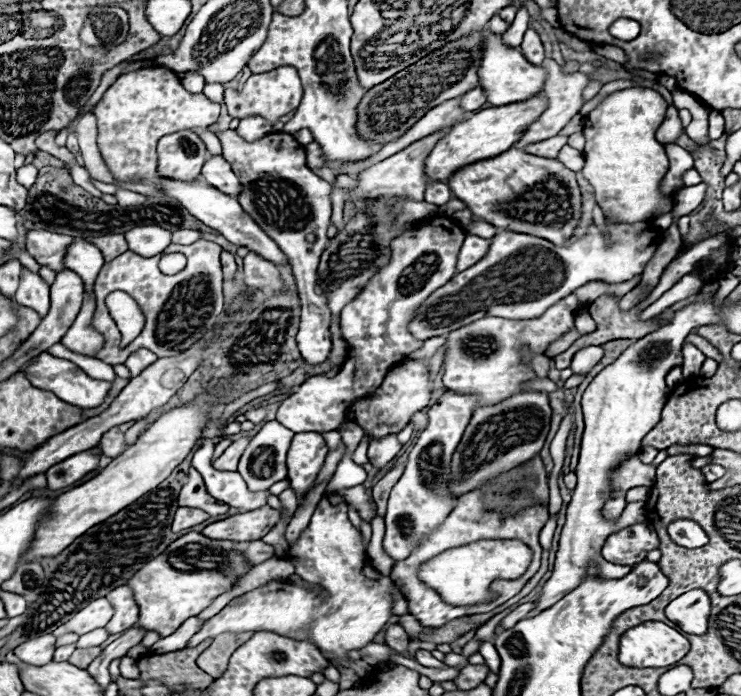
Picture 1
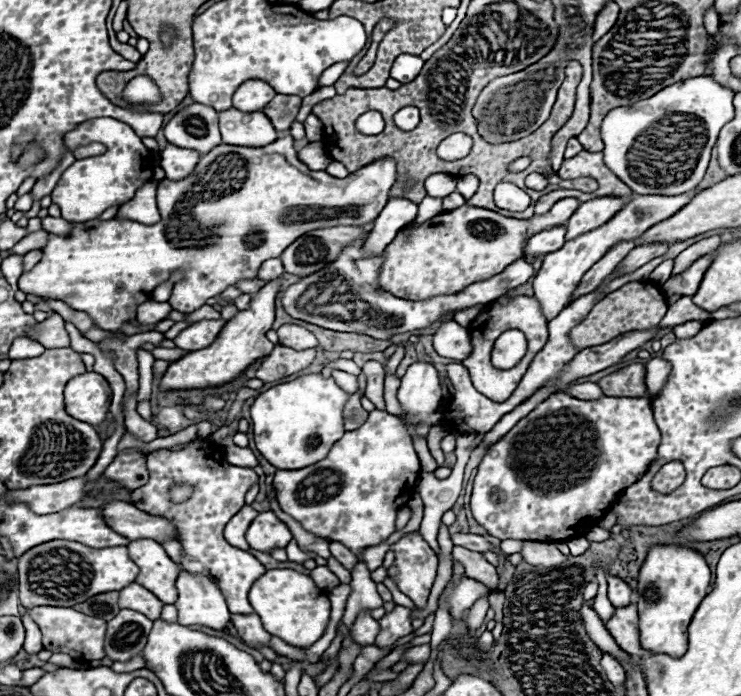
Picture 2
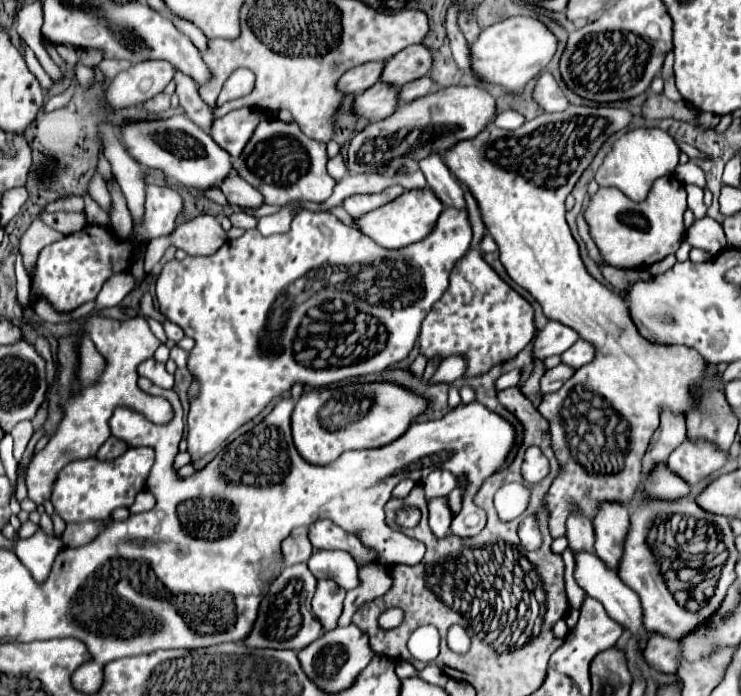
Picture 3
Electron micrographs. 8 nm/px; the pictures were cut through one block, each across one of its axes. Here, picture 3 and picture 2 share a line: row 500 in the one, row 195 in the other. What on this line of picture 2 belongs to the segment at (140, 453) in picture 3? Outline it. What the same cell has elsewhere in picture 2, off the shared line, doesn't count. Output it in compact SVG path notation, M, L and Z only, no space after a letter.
M94 118L94 120L82 122L76 130L78 130L78 140L84 140L84 144L100 142L106 146L106 152L100 156L76 160L62 174L62 178L58 180L58 186L52 190L52 202L60 206L64 220L86 222L100 216L106 208L114 204L122 206L124 202L134 198L134 192L142 184L152 180L154 162L152 162L150 150L124 122L118 122L114 118Z

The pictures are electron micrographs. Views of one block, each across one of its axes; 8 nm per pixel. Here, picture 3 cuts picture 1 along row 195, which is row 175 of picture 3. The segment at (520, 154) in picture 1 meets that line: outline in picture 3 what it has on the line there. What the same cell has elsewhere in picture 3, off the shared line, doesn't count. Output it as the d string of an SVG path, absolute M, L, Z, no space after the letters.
M568 106L560 114L542 114L524 122L518 130L502 130L488 124L476 138L456 142L444 152L444 162L450 172L466 186L478 202L482 222L494 236L500 262L508 276L522 288L526 288L542 306L546 318L574 328L582 340L596 346L596 360L578 368L576 374L556 392L546 394L538 406L540 414L550 422L552 448L564 472L552 482L546 504L550 510L550 534L558 538L564 534L566 518L570 516L570 502L594 520L594 510L602 502L630 502L642 478L642 458L650 444L650 438L660 422L660 406L668 406L674 412L686 414L690 408L690 386L704 374L706 360L686 346L662 346L644 338L630 318L624 298L598 280L594 280L578 254L578 244L566 224L566 196L572 192L580 174L590 166L598 148L606 142L608 134L622 130L630 122L632 114L622 108L610 106Z

